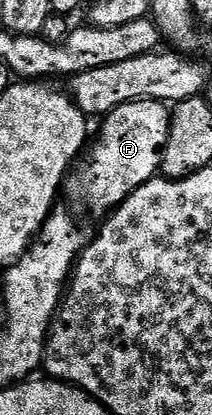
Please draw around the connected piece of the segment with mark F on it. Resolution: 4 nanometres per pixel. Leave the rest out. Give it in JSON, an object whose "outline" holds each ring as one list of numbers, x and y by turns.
{"outline":[[136,100,119,106,104,117,98,144,85,168,85,193,81,200,95,215,104,217,128,198,139,186,154,179,161,171,161,156,169,137,171,112,160,100]]}

